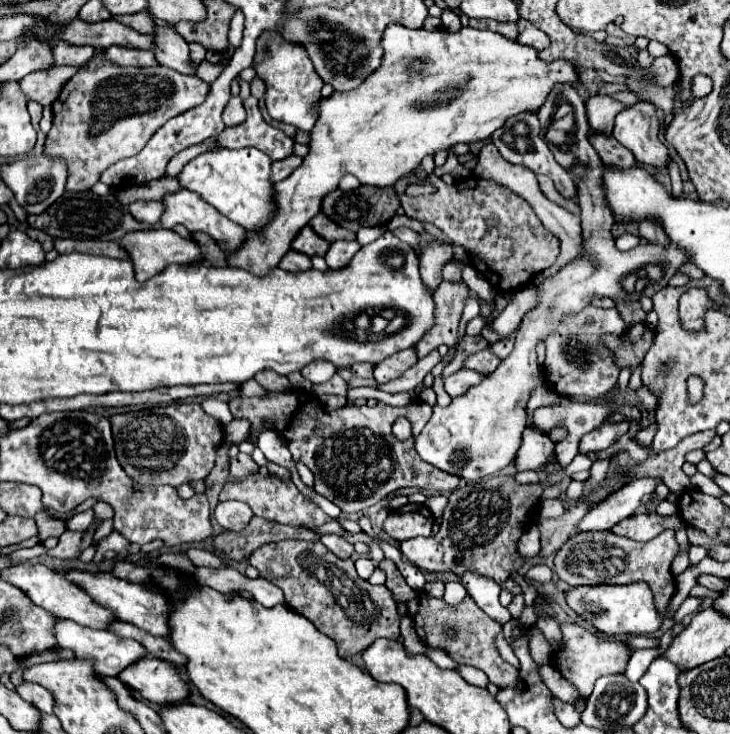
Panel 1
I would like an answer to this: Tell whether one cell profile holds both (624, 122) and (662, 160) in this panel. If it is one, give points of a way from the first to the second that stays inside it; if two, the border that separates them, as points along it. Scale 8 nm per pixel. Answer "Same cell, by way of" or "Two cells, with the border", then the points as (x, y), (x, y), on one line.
Same cell, by way of (644, 139)

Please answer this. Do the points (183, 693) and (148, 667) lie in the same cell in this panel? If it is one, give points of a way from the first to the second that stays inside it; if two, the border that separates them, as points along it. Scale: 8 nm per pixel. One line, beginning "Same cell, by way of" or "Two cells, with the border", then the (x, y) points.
Same cell, by way of (179, 689), (152, 679)

